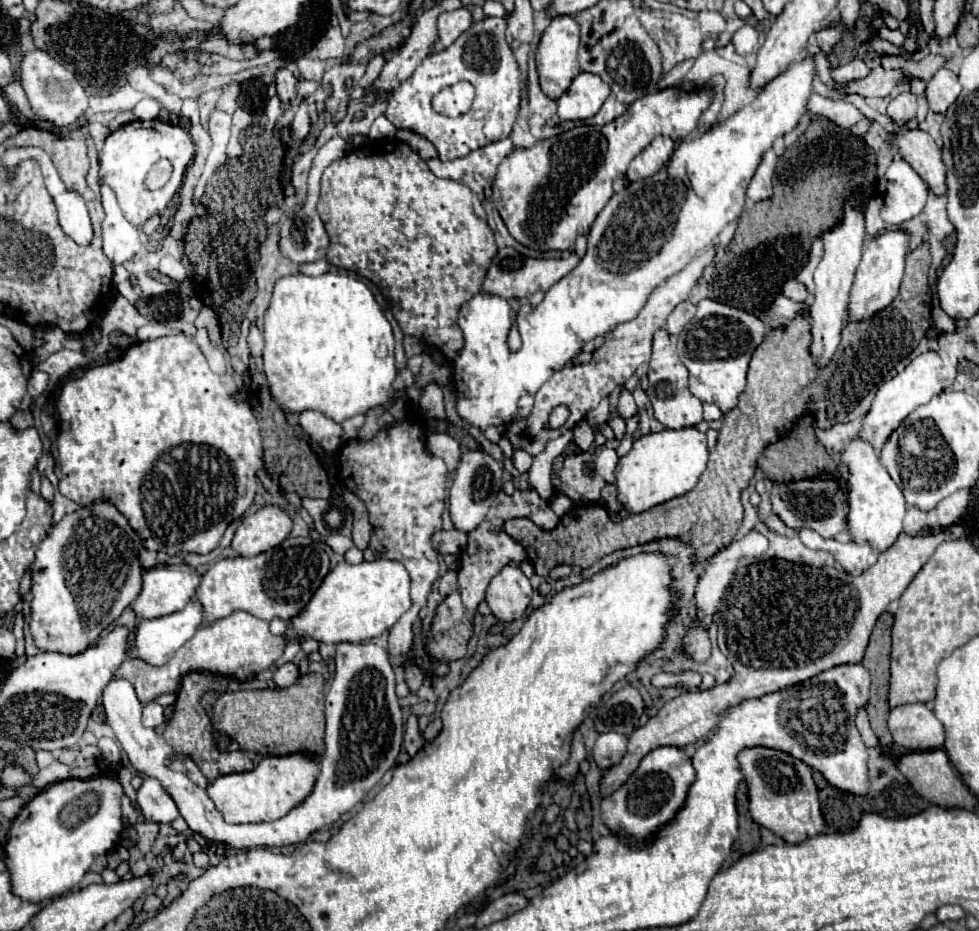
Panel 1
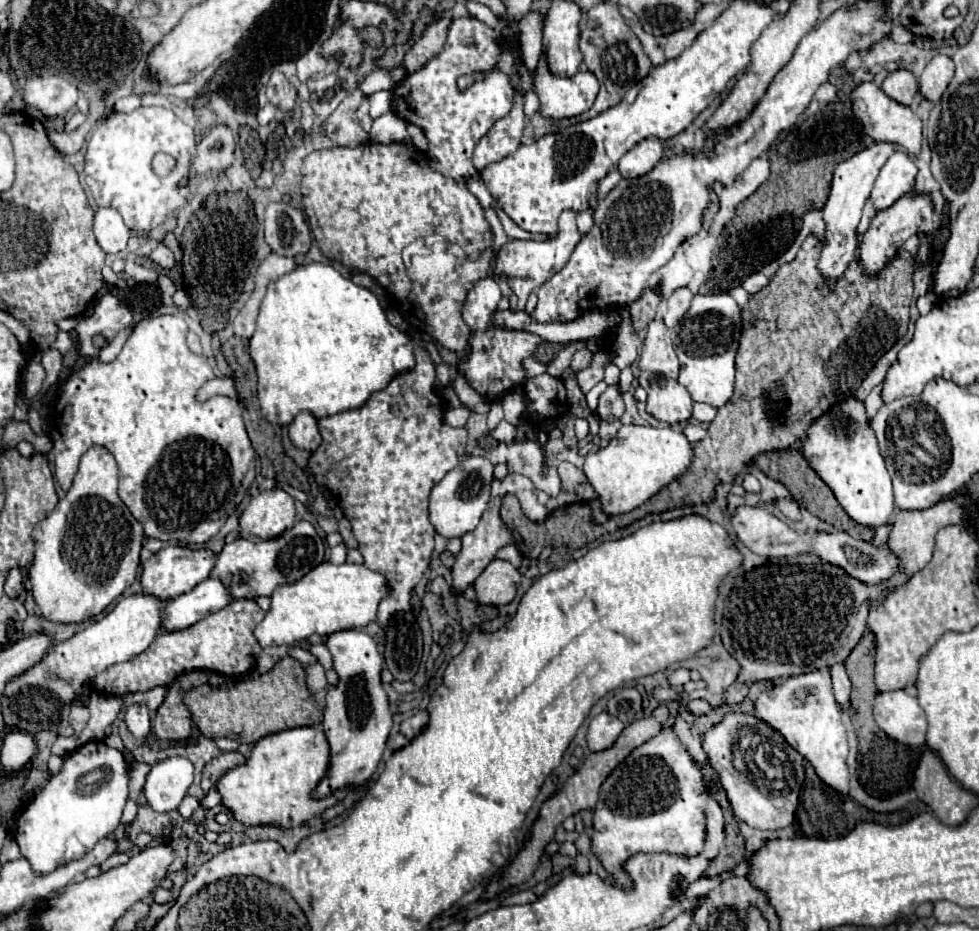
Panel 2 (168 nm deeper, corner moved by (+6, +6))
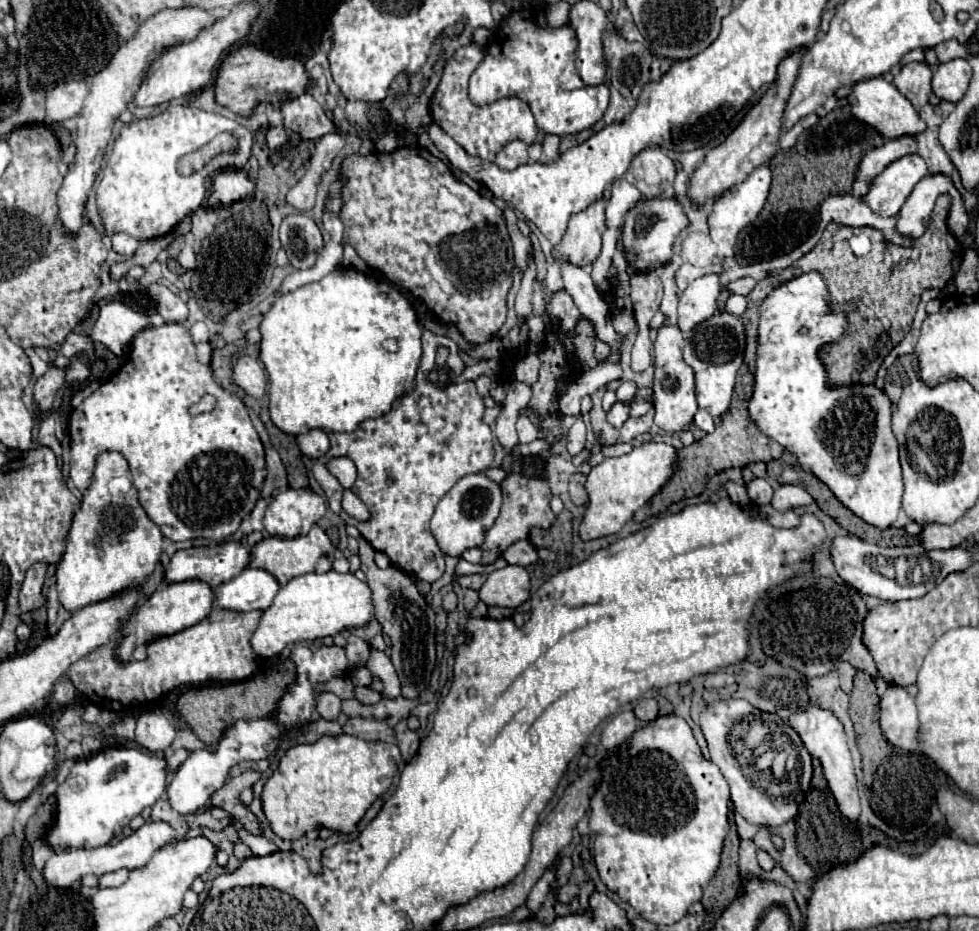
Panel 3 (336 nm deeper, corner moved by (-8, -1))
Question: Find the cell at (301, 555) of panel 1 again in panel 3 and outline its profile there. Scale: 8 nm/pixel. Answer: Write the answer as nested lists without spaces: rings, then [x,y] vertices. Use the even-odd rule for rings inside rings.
[[[315,525],[311,527],[311,531],[303,537],[293,537],[293,539],[279,539],[279,537],[267,537],[263,541],[259,541],[253,549],[251,549],[251,561],[249,567],[253,569],[265,569],[267,573],[271,573],[277,583],[283,587],[287,585],[293,577],[305,575],[305,573],[325,573],[331,571],[335,559],[335,547],[331,543],[331,539],[327,537],[327,533]]]

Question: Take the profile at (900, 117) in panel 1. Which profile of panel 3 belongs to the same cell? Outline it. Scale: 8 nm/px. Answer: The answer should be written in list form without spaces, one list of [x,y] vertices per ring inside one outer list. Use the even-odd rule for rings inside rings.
[[[925,61],[909,63],[895,75],[893,85],[913,103],[915,109],[919,109],[927,103],[931,93],[931,69]]]

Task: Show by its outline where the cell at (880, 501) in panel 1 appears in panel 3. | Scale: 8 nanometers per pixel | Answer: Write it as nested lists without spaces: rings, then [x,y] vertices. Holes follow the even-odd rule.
[[[811,271],[811,273],[803,273],[801,277],[797,279],[791,279],[787,285],[781,285],[777,287],[763,303],[761,303],[761,321],[759,321],[759,343],[757,343],[757,369],[755,369],[755,389],[753,389],[753,397],[749,401],[749,413],[751,413],[751,419],[755,419],[757,427],[771,439],[779,441],[787,451],[795,453],[797,459],[799,459],[799,465],[801,469],[805,471],[811,471],[815,477],[819,477],[833,493],[835,497],[847,507],[851,509],[857,517],[861,517],[865,523],[877,527],[877,529],[887,529],[895,523],[899,511],[901,511],[901,497],[903,497],[903,481],[901,481],[901,465],[899,465],[899,449],[897,449],[897,443],[895,443],[895,435],[891,431],[891,403],[887,399],[887,395],[877,389],[875,385],[855,385],[855,387],[837,387],[837,389],[829,389],[827,387],[827,379],[825,379],[825,371],[823,371],[823,363],[819,363],[819,357],[817,357],[817,351],[821,345],[825,343],[831,343],[835,339],[841,337],[845,325],[847,325],[847,319],[845,319],[845,313],[831,313],[827,301],[825,301],[825,281],[819,273]],[[803,327],[809,329],[809,333],[799,333]]]

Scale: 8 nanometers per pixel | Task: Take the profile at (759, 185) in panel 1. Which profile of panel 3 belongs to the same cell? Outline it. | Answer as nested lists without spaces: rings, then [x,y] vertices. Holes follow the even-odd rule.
[[[761,165],[745,181],[727,189],[723,193],[723,197],[715,203],[715,207],[709,215],[709,231],[711,231],[711,239],[717,245],[719,257],[733,257],[733,247],[735,247],[739,231],[745,225],[749,225],[751,221],[755,221],[755,217],[759,215],[759,211],[765,205],[765,199],[769,195],[769,187],[771,187],[771,169],[767,165]]]

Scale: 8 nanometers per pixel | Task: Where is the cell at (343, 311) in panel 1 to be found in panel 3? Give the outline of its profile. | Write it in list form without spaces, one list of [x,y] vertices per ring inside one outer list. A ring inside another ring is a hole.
[[[339,267],[331,273],[327,273],[323,279],[303,285],[291,293],[285,293],[281,297],[277,297],[277,301],[271,305],[271,309],[267,311],[267,315],[263,317],[261,325],[261,361],[269,373],[269,413],[271,413],[271,421],[283,431],[283,433],[291,433],[291,435],[301,435],[307,433],[311,429],[323,429],[325,433],[333,433],[333,431],[355,431],[355,427],[363,421],[363,419],[375,419],[379,415],[385,415],[391,409],[391,403],[405,395],[413,383],[415,383],[415,373],[419,369],[419,361],[421,361],[421,327],[417,323],[417,315],[409,303],[409,299],[391,283],[387,281],[375,281],[369,279],[363,273],[357,273],[349,267]]]

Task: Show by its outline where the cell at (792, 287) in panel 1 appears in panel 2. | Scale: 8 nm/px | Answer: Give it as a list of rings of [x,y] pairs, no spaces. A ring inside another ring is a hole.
[[[751,274],[751,276],[747,276],[745,280],[743,280],[743,288],[747,290],[747,292],[759,292],[763,286],[767,286],[769,284],[769,278],[767,276],[763,276],[763,274]]]

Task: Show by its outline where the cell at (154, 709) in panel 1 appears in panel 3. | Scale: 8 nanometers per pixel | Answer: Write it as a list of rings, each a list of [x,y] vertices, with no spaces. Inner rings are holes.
[[[147,711],[137,717],[135,741],[149,751],[165,751],[175,739],[175,727],[161,711]]]

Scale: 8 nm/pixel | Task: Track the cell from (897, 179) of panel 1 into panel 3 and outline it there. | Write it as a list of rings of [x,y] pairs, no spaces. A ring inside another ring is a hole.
[[[905,155],[903,159],[897,159],[875,179],[875,187],[867,193],[867,199],[863,199],[875,213],[883,217],[895,217],[907,197],[911,195],[913,187],[929,175],[927,163],[919,155]]]

